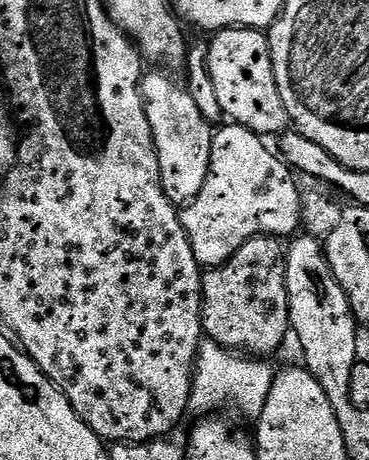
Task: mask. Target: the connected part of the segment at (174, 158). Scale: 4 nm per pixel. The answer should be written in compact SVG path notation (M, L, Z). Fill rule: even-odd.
M151 70L142 77L141 91L147 105L147 117L155 139L155 153L161 170L161 186L176 206L192 204L205 186L211 165L212 125L197 110L197 102L187 93L186 87L174 80L174 75L163 70Z

